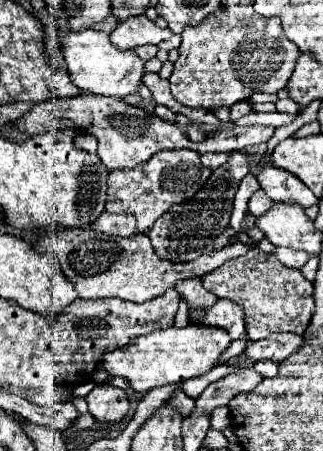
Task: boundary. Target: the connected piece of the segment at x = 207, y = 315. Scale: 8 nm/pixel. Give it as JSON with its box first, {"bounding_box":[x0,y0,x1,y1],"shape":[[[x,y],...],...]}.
{"bounding_box":[188,299,246,339],"shape":[[[218,299],[208,309],[202,309],[202,307],[190,309],[188,317],[194,323],[200,321],[206,325],[224,327],[232,339],[240,339],[246,335],[246,331],[244,331],[244,309],[238,303],[232,303],[230,299]]]}

